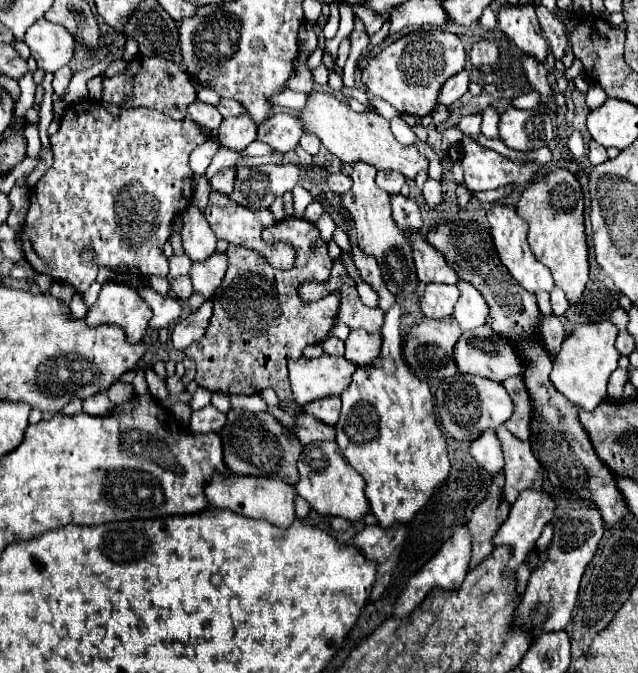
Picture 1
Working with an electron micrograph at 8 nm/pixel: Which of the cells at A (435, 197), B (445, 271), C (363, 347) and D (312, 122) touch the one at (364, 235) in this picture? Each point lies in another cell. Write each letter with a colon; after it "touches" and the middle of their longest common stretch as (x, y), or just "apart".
A: apart
B: touches (412, 258)
C: apart
D: touches (365, 162)

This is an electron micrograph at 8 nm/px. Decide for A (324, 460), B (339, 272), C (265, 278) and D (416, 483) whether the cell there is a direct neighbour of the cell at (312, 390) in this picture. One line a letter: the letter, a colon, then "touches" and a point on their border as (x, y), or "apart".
A: apart
B: apart
C: touches (287, 374)
D: touches (350, 380)

